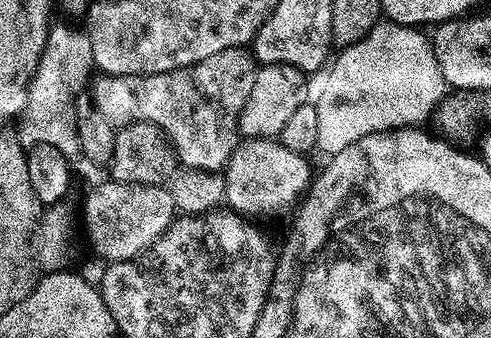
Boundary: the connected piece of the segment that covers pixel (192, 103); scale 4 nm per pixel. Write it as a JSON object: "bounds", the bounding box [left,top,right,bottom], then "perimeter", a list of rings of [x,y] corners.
{"bounds":[91,48,259,170],"perimeter":[[[248,48],[219,51],[219,55],[211,55],[194,65],[182,69],[172,69],[170,73],[152,73],[151,75],[97,75],[92,78],[91,100],[99,115],[114,127],[124,127],[135,123],[151,122],[168,137],[177,152],[178,162],[186,169],[224,170],[231,159],[235,147],[239,143],[237,124],[241,118],[243,107],[247,103],[247,95],[251,95],[251,86],[255,84],[255,75],[259,62]]]}

